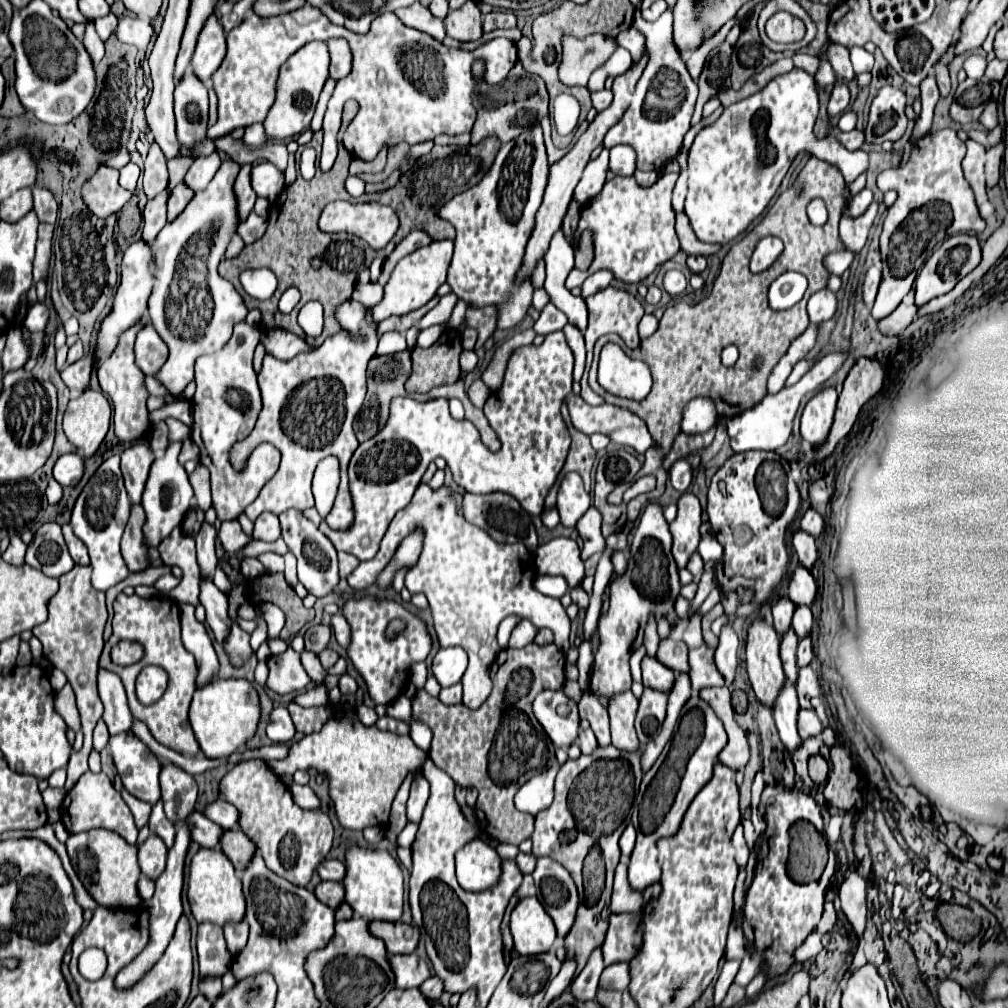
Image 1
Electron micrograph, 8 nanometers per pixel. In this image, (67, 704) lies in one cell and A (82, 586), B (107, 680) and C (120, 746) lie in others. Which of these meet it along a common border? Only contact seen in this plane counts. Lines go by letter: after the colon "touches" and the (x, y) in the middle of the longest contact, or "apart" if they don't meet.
A: touches (76, 705)
B: apart
C: apart

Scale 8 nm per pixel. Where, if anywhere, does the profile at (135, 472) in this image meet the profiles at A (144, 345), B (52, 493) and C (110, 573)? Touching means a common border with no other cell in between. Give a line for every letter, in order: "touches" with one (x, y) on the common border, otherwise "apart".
A: apart
B: apart
C: touches (123, 481)

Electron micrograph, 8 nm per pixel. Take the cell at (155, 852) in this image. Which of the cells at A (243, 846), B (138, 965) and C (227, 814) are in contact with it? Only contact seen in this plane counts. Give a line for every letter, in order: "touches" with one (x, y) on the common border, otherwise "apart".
A: apart
B: touches (164, 866)
C: apart

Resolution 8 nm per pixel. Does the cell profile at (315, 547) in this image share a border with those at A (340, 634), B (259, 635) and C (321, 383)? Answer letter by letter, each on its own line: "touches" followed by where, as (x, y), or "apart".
A: apart
B: apart
C: touches (291, 507)

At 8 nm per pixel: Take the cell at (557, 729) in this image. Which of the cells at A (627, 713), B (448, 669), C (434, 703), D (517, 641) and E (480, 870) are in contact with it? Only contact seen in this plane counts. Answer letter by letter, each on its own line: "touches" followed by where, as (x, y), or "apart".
A: apart
B: apart
C: touches (536, 718)
D: apart
E: apart

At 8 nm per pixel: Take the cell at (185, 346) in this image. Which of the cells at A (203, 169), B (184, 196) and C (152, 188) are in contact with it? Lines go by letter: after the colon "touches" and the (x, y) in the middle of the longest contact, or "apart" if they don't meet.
A: touches (211, 179)
B: touches (183, 209)
C: apart

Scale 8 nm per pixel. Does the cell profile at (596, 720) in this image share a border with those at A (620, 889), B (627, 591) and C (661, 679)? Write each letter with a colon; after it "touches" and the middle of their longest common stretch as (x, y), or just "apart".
A: apart
B: touches (597, 698)
C: apart

